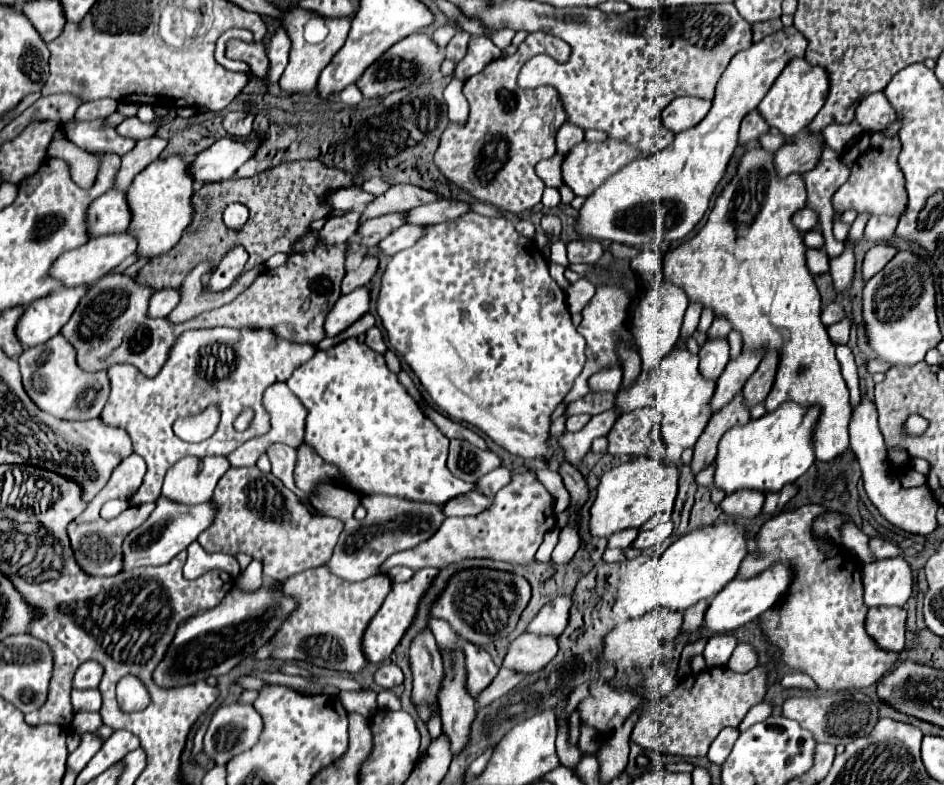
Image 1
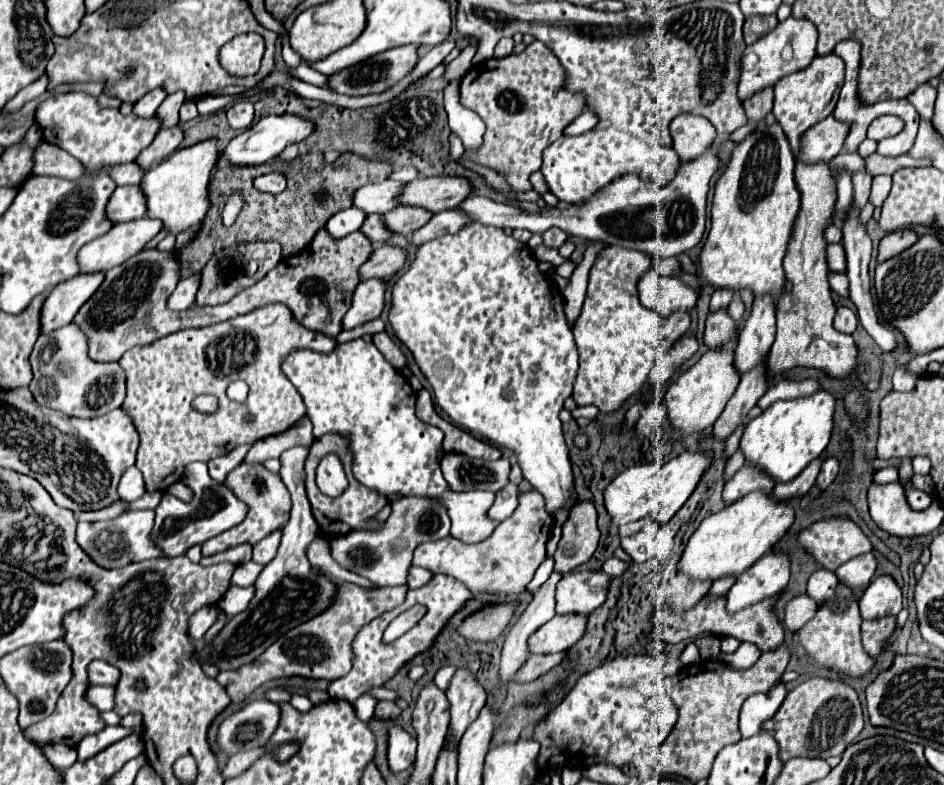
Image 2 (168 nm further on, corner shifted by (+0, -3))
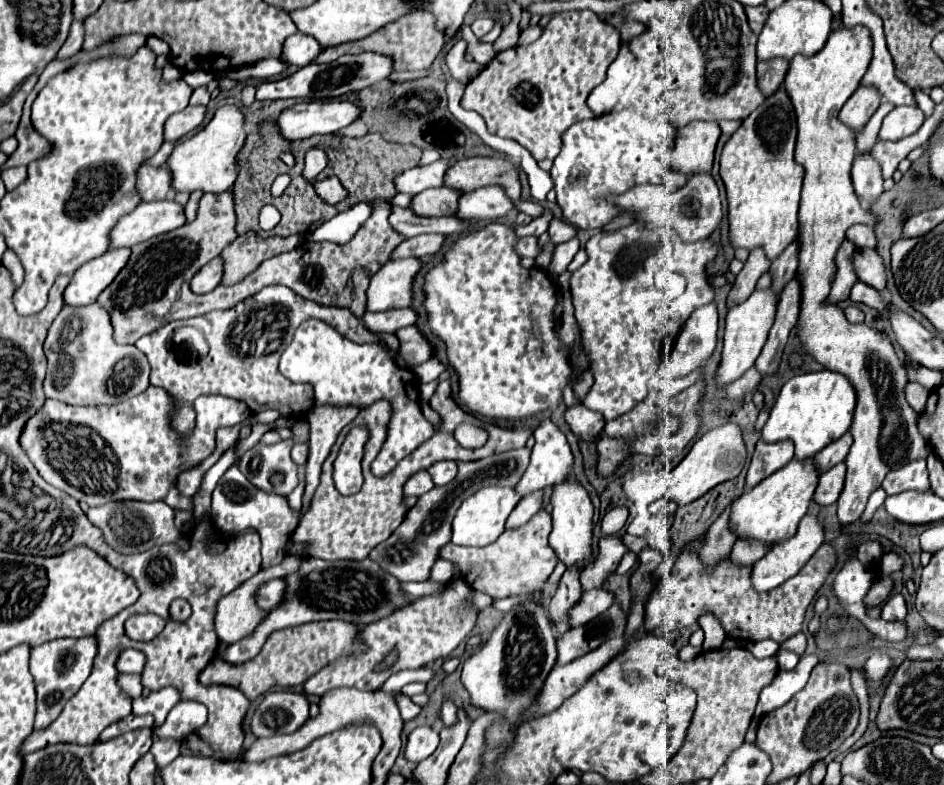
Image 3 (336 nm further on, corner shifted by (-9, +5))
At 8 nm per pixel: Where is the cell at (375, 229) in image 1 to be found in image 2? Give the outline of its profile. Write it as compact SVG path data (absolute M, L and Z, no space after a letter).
M397 206L395 210L385 214L385 224L393 234L409 236L419 226L425 226L433 218L431 212L423 210L421 206Z

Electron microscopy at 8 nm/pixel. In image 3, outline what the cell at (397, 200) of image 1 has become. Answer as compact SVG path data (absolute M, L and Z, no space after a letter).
M468 158L458 160L444 174L444 186L454 188L462 194L474 192L484 186L500 186L506 196L512 200L518 212L524 212L532 218L542 214L538 202L526 202L520 198L518 166L506 158Z

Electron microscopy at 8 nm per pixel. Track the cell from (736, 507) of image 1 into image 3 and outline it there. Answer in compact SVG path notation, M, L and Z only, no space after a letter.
M758 440L748 474L746 474L746 490L760 484L764 478L784 468L792 460L792 442L776 442L768 444Z

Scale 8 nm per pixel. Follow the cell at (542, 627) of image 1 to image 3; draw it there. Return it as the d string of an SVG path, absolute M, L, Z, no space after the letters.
M602 538L598 544L598 556L580 574L582 590L598 590L604 586L610 574L616 572L620 558L628 552L620 538Z

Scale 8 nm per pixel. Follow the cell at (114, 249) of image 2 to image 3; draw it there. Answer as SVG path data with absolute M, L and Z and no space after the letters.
M170 200L140 202L110 232L110 248L132 248L184 224L184 208Z

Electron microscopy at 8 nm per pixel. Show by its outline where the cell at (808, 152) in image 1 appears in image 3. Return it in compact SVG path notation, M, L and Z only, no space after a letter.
M858 88L856 94L852 94L852 98L842 106L838 120L850 126L852 130L860 130L870 120L870 116L876 112L878 106L880 106L880 94L876 94L876 90Z

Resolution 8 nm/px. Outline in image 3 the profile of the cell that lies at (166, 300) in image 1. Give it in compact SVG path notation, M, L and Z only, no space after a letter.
M214 258L194 274L194 278L190 280L190 290L194 294L212 292L220 284L220 278L222 278L222 258Z

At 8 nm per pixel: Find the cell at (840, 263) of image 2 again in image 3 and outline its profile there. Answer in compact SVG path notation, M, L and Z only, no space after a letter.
M866 247L856 250L852 254L852 264L854 264L854 270L862 282L876 288L876 290L886 288L885 266L875 250Z

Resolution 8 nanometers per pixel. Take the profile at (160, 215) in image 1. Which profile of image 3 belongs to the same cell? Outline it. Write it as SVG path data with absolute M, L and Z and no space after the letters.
M222 106L204 130L188 140L178 142L166 160L166 166L172 174L172 190L186 194L192 194L196 190L222 194L230 190L236 180L236 154L242 148L244 140L244 116L236 106Z

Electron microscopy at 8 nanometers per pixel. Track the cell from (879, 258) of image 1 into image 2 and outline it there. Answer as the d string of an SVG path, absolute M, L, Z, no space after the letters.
M905 228L905 230L895 230L895 232L889 232L881 244L879 244L879 256L877 260L879 262L885 262L887 258L895 256L895 254L901 254L903 250L907 250L909 246L913 246L917 242L917 234L911 230L911 228Z

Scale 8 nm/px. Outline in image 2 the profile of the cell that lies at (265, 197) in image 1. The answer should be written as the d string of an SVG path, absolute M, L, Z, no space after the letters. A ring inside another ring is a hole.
M311 152L311 156L295 158L291 162L269 160L269 162L259 164L259 166L219 164L213 178L211 178L211 186L209 186L211 208L209 208L203 224L201 224L199 236L181 252L181 262L183 262L181 278L187 278L191 274L201 272L205 262L209 262L209 258L215 252L229 248L233 244L239 244L239 242L277 240L283 246L283 258L289 258L289 256L305 250L311 244L317 230L321 230L333 214L353 206L351 196L355 194L355 190L359 190L361 186L371 184L371 182L383 182L389 178L391 172L393 172L393 166L389 162L367 160L367 158L351 154L351 152L343 152L331 164L323 160L321 152ZM273 170L285 174L287 188L281 194L259 192L253 186L253 178L267 174L267 172L273 172ZM235 190L243 190L245 206L239 214L239 218L235 220L235 224L231 228L225 228L221 224L221 212L223 212L223 206L225 206L229 194L233 194ZM319 190L323 190L327 194L325 202L315 200L315 192L319 192ZM331 206L337 206L337 210L331 210Z

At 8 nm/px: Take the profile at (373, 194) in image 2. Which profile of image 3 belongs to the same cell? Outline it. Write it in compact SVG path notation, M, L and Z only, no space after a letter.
M438 160L438 162L432 162L428 166L410 168L410 170L402 172L398 178L394 178L394 188L398 192L416 196L422 190L442 186L442 176L444 176L444 170L448 166L450 166L448 160Z

